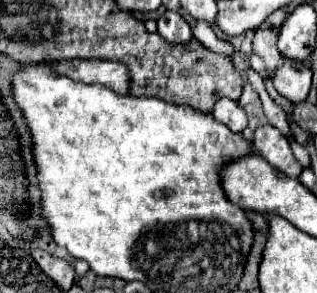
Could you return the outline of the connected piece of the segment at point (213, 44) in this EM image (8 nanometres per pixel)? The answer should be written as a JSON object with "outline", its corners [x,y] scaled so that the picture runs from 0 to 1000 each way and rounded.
{"outline":[[[612,75],[606,89],[606,109],[612,109],[612,130],[637,143],[637,157],[662,164],[669,177],[707,177],[719,191],[738,184],[732,157],[713,157],[713,143],[700,143],[681,116],[675,116],[675,96],[662,89],[662,75]]]}

